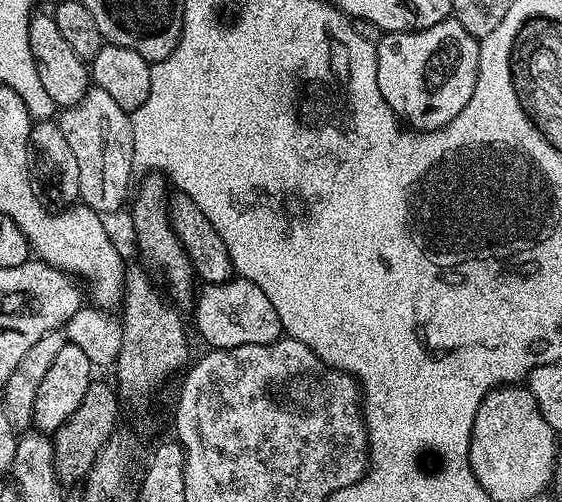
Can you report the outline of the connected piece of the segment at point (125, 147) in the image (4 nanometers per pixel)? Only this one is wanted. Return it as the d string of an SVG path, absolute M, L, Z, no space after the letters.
M97 87L87 89L75 105L65 106L61 113L57 122L60 131L64 131L64 139L68 139L68 147L72 147L72 156L76 159L81 204L103 215L116 212L122 204L127 204L126 192L129 189L131 192L130 176L136 168L131 114L124 112L120 103L115 103L112 95L108 95L108 91Z

